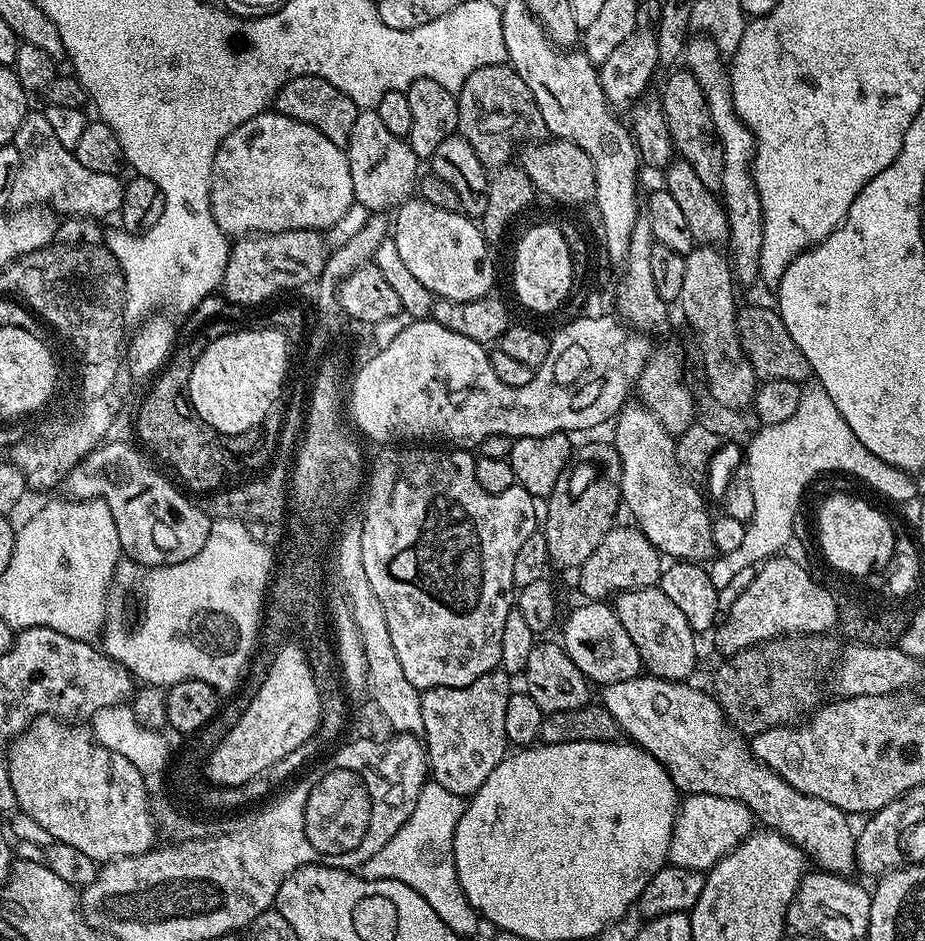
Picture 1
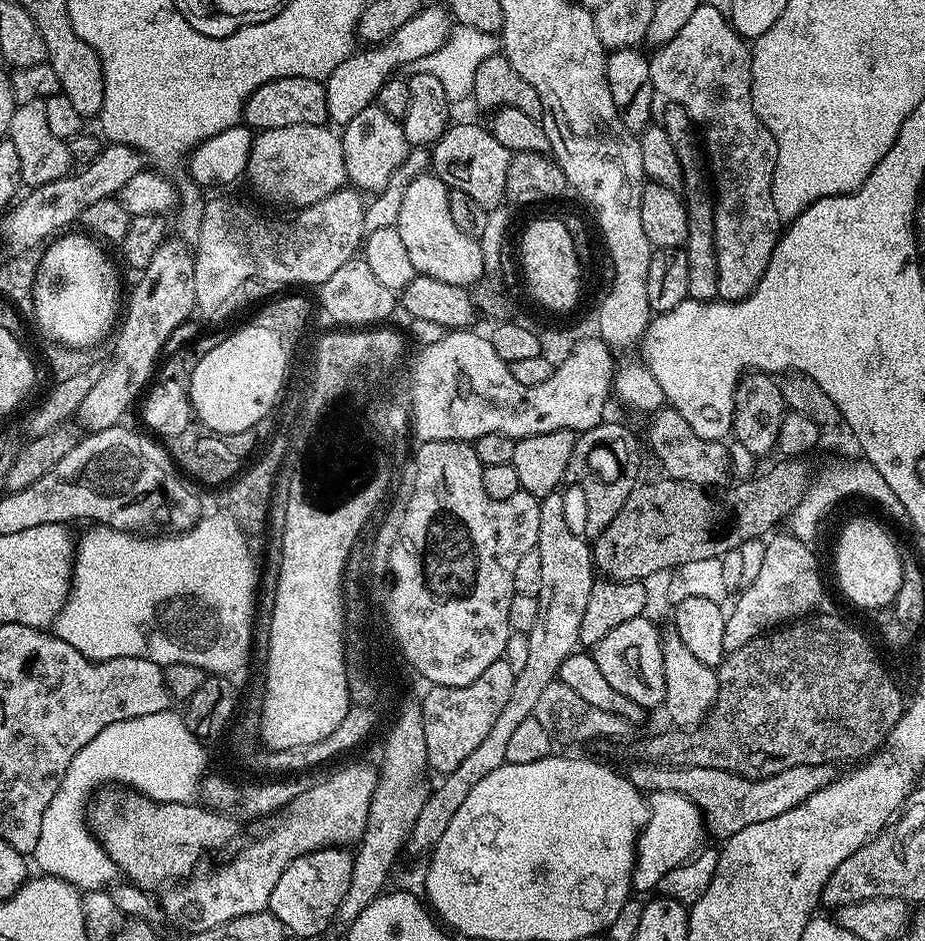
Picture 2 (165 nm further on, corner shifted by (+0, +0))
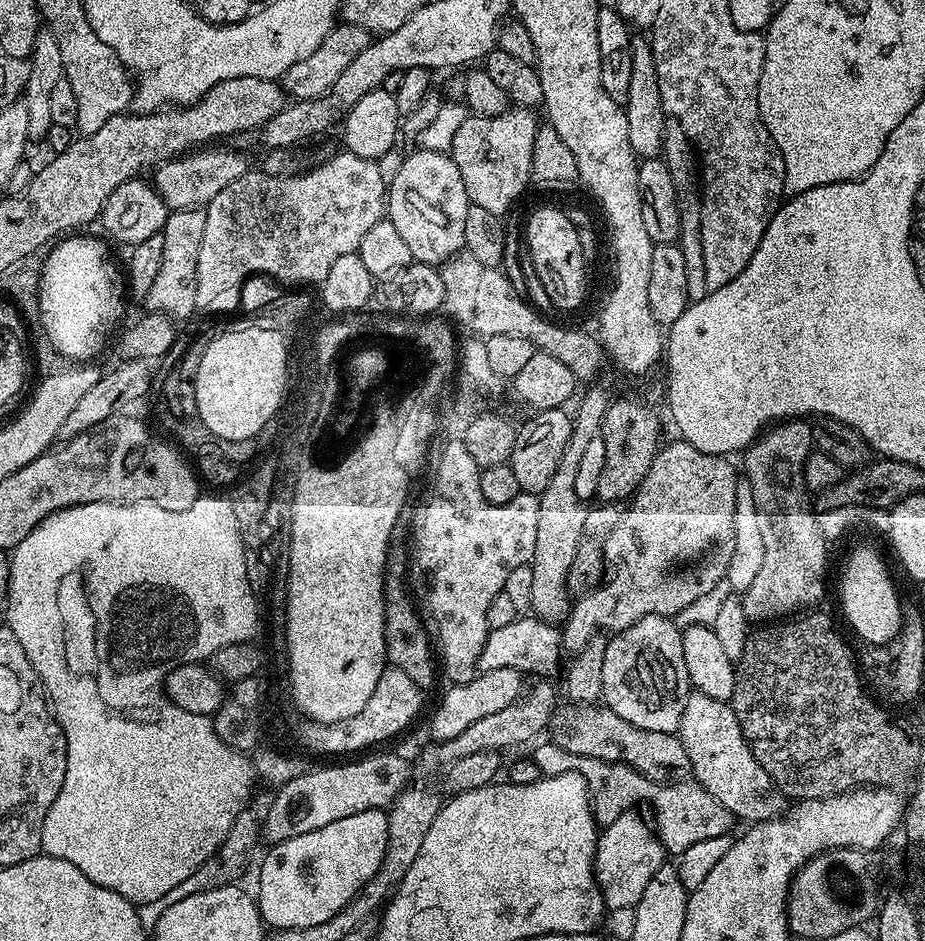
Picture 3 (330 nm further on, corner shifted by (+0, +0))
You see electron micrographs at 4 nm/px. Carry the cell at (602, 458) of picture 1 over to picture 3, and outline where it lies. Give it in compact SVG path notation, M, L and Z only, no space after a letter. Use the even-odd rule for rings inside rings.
M636 396L613 399L604 415L600 436L602 444L604 440L604 465L596 476L596 492L604 502L627 501L636 495L636 488L646 478L650 462L654 462L656 450L661 447L660 416Z

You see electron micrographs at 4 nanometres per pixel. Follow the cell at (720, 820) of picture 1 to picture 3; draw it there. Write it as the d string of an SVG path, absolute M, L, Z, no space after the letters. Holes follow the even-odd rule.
M636 810L623 812L617 820L607 824L596 841L596 887L604 895L609 909L635 908L650 878L654 878L656 871L666 862L664 847L656 837L653 825L649 821L647 824L638 813Z

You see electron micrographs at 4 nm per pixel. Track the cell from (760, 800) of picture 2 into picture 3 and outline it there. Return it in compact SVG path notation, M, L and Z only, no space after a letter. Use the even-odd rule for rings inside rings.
M551 742L539 744L537 743L535 745L537 748L530 752L530 758L538 766L541 777L557 776L567 772L578 773L588 787L588 798L592 802L592 817L597 825L607 826L617 820L623 812L640 806L636 804L652 804L653 810L656 811L654 831L662 842L665 853L679 854L706 838L727 836L730 832L728 827L734 824L732 813L725 810L718 802L718 798L714 798L714 794L707 792L700 784L657 782L619 762L586 758L586 754L570 754L570 750L562 750L562 746Z

